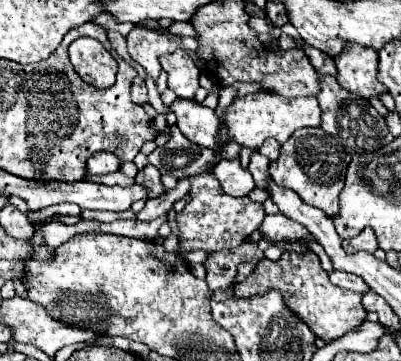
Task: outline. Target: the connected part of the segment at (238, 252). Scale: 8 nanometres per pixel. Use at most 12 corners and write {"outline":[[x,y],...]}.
{"outline":[[253,244],[209,254],[207,284],[227,290],[237,276],[237,264],[264,259]]}

